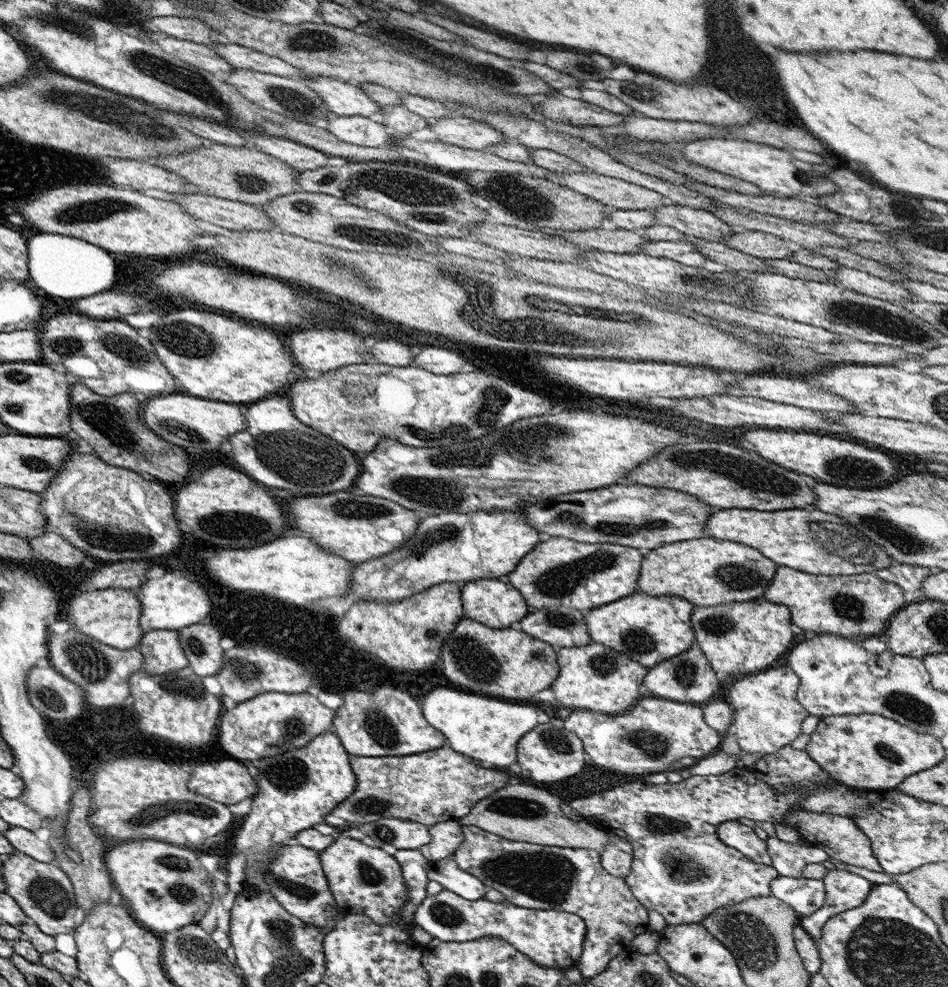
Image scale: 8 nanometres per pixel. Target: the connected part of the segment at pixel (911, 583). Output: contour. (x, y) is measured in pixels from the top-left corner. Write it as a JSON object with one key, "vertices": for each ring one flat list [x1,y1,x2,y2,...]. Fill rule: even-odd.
{"vertices":[[901,563,871,573,885,582,896,584,902,592,917,592,922,587,923,579,930,574,928,568]]}

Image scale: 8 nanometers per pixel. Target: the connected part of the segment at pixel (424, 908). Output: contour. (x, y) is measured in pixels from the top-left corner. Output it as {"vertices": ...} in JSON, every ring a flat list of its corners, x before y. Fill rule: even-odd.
{"vertices":[[445,889,434,895,427,895,415,907,411,922,443,942,467,942,483,937,500,938,535,964,562,971,576,966,586,931,585,923,576,914,523,908,505,899,501,902,486,899,465,900]]}

